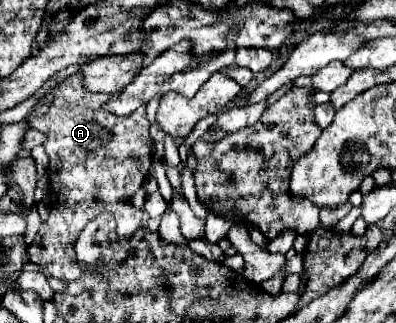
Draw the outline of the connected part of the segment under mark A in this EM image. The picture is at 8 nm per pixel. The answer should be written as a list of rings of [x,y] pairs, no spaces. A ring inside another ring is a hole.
[[[72,74],[66,80],[62,80],[54,88],[54,102],[48,108],[46,114],[32,114],[30,116],[30,128],[40,130],[48,136],[44,148],[50,156],[50,166],[48,166],[48,192],[50,192],[50,216],[48,220],[40,226],[34,242],[28,248],[30,262],[40,264],[48,276],[62,278],[62,280],[76,280],[82,276],[82,270],[76,262],[76,252],[74,252],[74,242],[84,230],[84,226],[100,212],[112,212],[116,221],[117,234],[128,236],[141,228],[144,220],[144,212],[128,204],[128,198],[144,184],[150,164],[152,164],[152,140],[148,134],[150,122],[146,118],[146,104],[140,106],[134,114],[130,116],[116,116],[108,110],[104,110],[104,102],[108,102],[112,94],[92,94],[82,86],[82,74]]]

